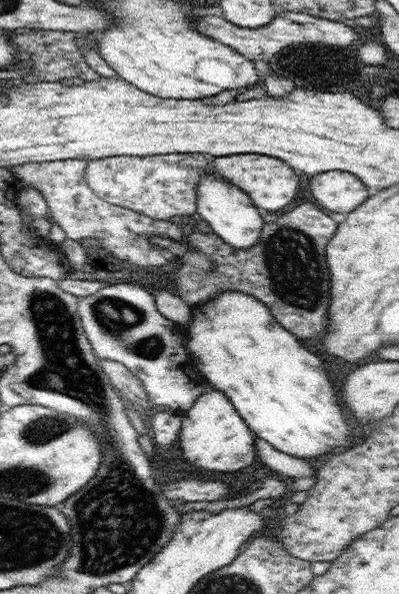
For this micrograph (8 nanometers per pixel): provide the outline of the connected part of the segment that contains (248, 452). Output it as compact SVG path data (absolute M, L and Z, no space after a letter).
M213 388L198 397L196 403L182 417L179 437L184 459L192 467L208 471L238 471L252 465L254 457L257 456L254 433L240 417L234 405L228 401L228 397Z

